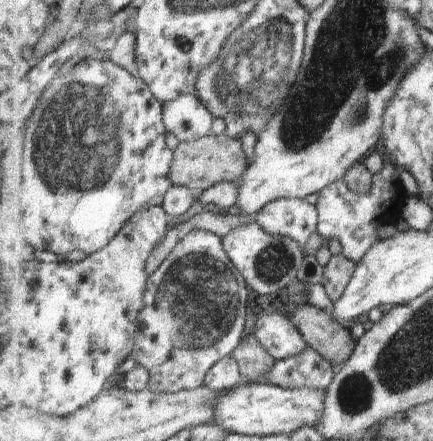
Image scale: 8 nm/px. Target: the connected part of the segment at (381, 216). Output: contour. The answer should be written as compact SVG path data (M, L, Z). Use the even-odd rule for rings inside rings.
M393 161L385 162L383 170L374 175L374 188L370 193L355 192L345 179L330 184L319 194L318 232L328 240L337 238L343 246L343 252L351 260L356 263L363 261L364 256L379 243L379 225L403 218L405 203L411 196L405 192L403 182L399 180L401 171Z

